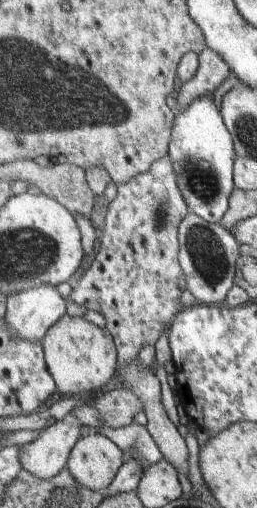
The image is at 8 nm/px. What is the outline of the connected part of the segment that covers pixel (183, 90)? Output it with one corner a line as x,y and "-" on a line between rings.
210,48
202,52
199,55
199,68
195,73
195,76
187,82
183,82
182,86
179,89
177,95
177,100
179,103
179,109
176,111
176,114
183,112
195,101
196,98
202,98
204,96
212,96
212,93
230,77
231,67
228,65
228,62
220,55
218,52
211,50

